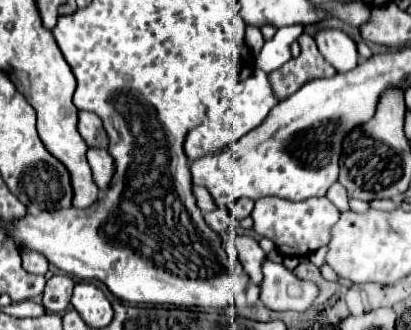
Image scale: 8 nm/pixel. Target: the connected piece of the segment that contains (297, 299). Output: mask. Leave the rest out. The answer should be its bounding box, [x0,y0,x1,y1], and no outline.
[260,262,320,312]

